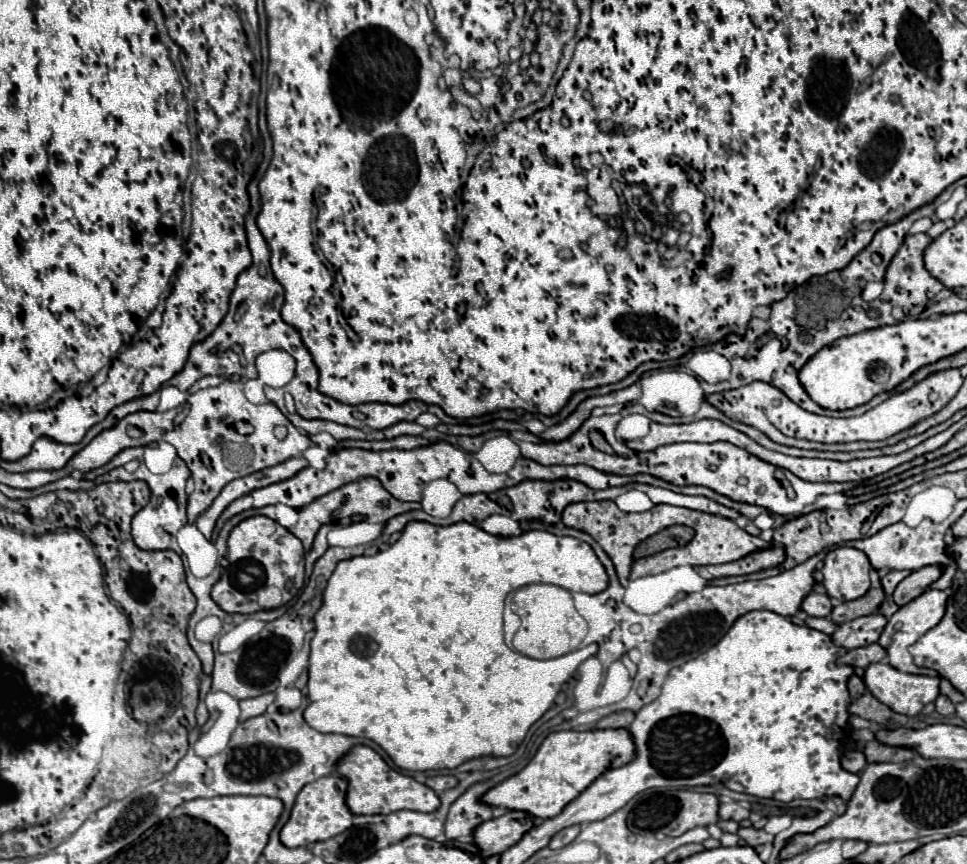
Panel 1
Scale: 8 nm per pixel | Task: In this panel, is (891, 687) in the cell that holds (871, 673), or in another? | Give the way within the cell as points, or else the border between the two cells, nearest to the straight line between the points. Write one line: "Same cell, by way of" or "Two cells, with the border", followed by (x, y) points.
Same cell, by way of (888, 685)

